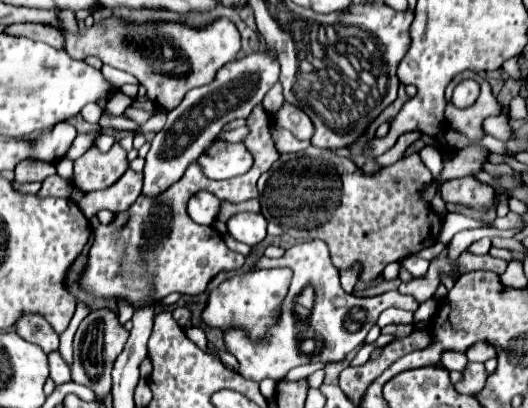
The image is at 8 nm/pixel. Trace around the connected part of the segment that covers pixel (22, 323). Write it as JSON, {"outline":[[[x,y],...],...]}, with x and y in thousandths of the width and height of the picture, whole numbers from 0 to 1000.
{"outline":[[[42,767],[30,782],[30,816],[49,836],[61,836],[83,855],[83,865],[110,855],[110,816],[98,797],[72,767]]]}

